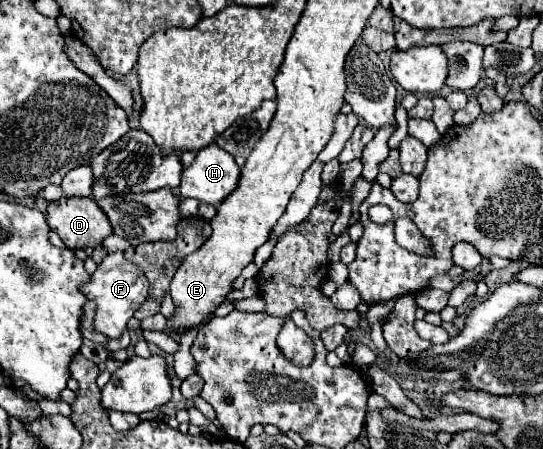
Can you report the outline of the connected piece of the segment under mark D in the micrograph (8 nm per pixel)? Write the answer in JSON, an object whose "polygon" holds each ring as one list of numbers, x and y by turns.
{"polygon":[[61,197,47,205,47,225,67,247,97,247,109,237,111,225,91,197]]}

